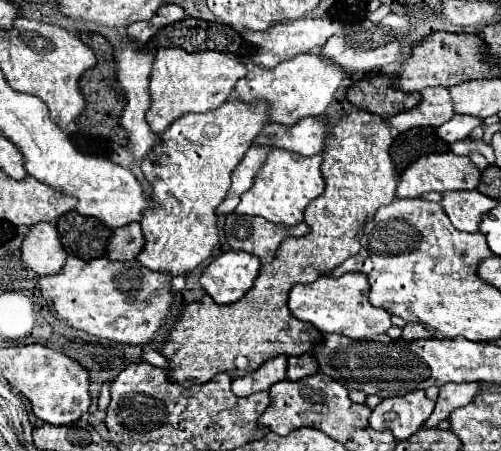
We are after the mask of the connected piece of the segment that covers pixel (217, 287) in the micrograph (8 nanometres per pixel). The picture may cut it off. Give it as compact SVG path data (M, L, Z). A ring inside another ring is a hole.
M228 251L216 257L202 273L200 283L216 303L240 301L254 285L260 259L246 251Z

